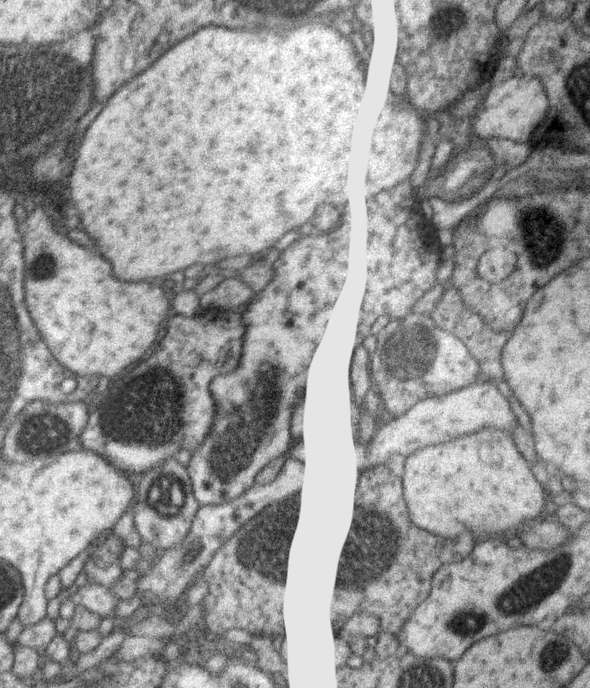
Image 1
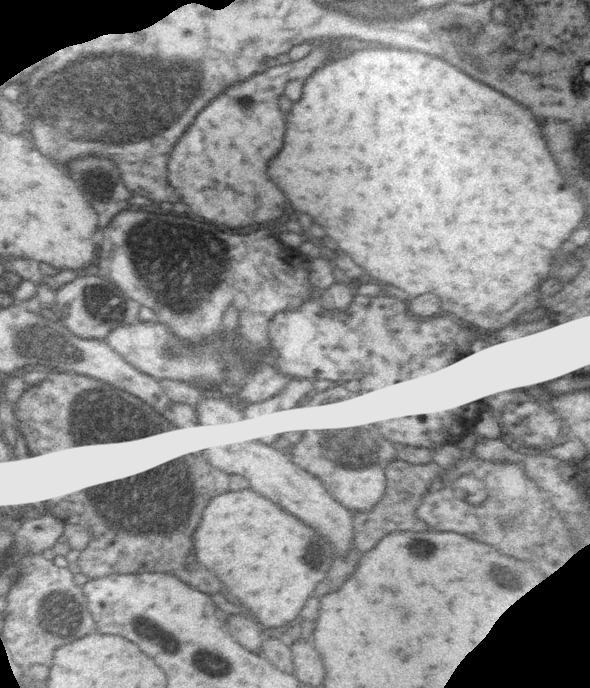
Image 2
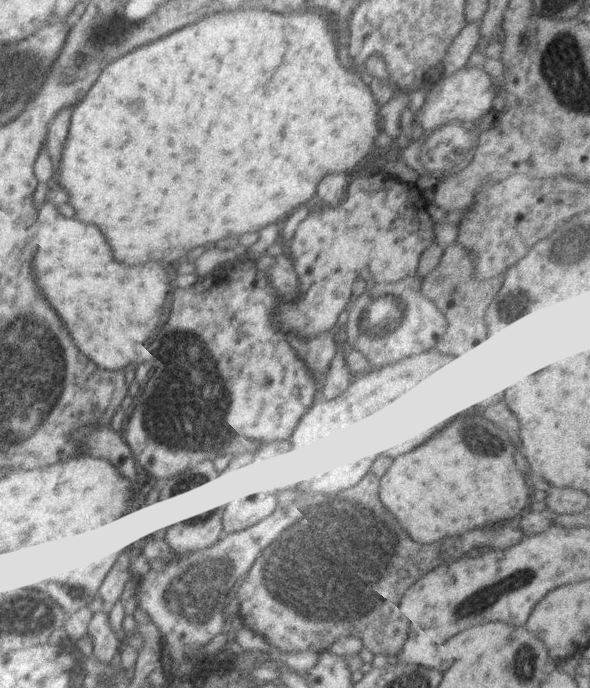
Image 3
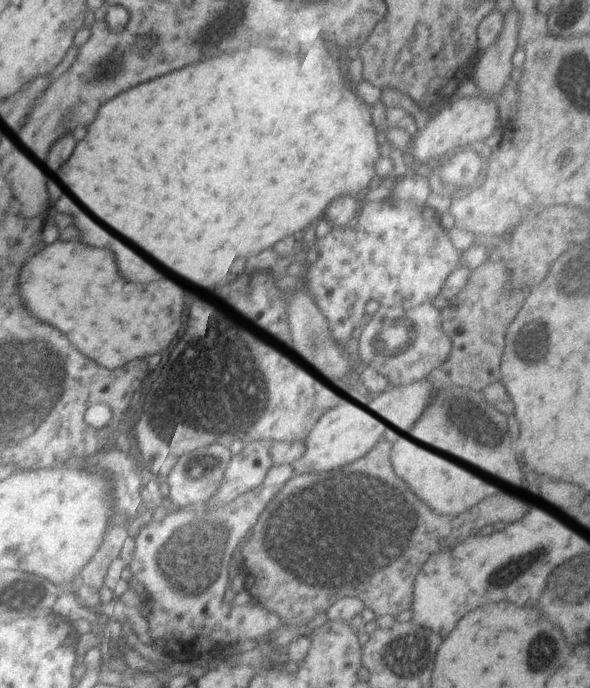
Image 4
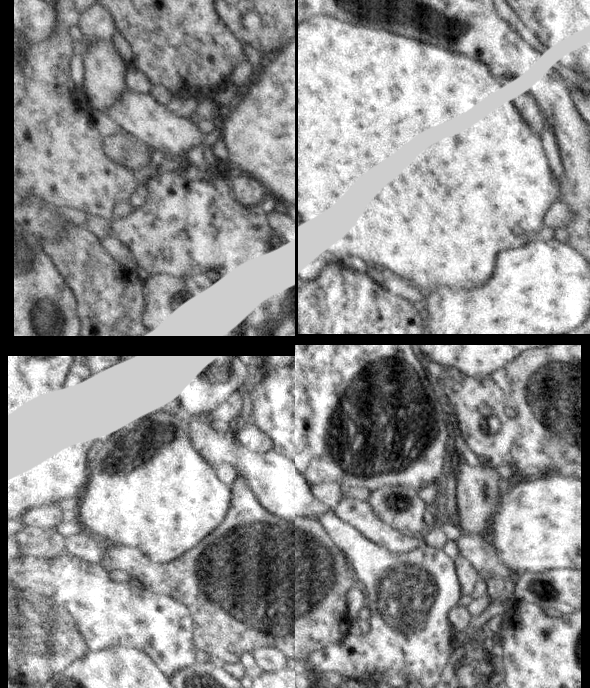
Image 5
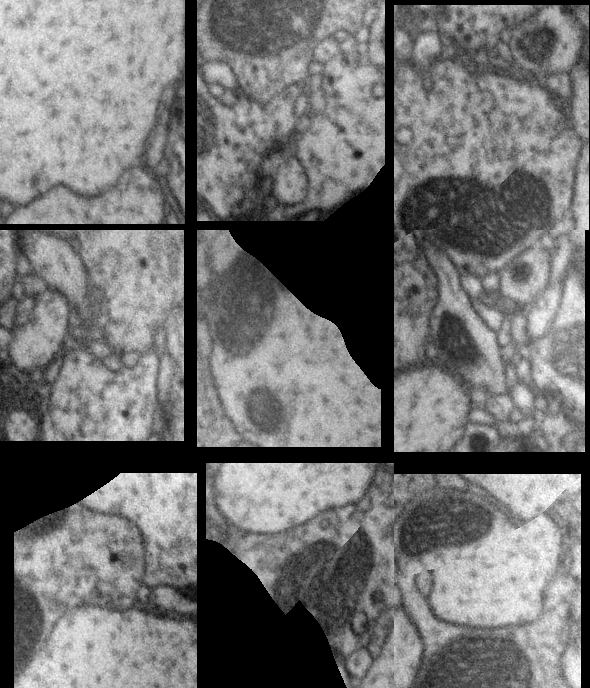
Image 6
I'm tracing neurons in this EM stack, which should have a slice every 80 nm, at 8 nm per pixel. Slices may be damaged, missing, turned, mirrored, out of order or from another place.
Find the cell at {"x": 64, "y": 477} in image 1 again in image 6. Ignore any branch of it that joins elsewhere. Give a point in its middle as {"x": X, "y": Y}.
{"x": 420, "y": 414}

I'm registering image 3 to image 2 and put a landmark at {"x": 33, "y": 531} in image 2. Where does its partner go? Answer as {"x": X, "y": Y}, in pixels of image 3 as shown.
{"x": 318, "y": 677}

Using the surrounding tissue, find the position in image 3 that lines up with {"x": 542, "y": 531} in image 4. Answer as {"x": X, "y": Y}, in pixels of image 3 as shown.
{"x": 524, "y": 559}

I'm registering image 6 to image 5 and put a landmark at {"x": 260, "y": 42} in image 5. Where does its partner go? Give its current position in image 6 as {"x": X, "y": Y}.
{"x": 132, "y": 581}

